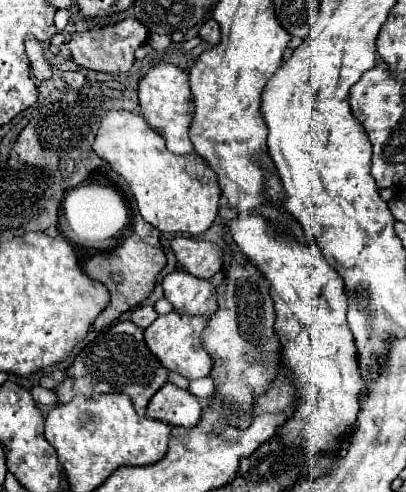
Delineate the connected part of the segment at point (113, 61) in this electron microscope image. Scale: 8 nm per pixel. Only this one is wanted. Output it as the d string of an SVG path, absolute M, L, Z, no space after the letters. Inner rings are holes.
M126 17L106 27L94 27L88 31L74 33L68 45L74 63L84 69L102 71L102 73L126 73L134 63L134 51L140 45L144 45L146 39L148 39L148 29L136 17Z

